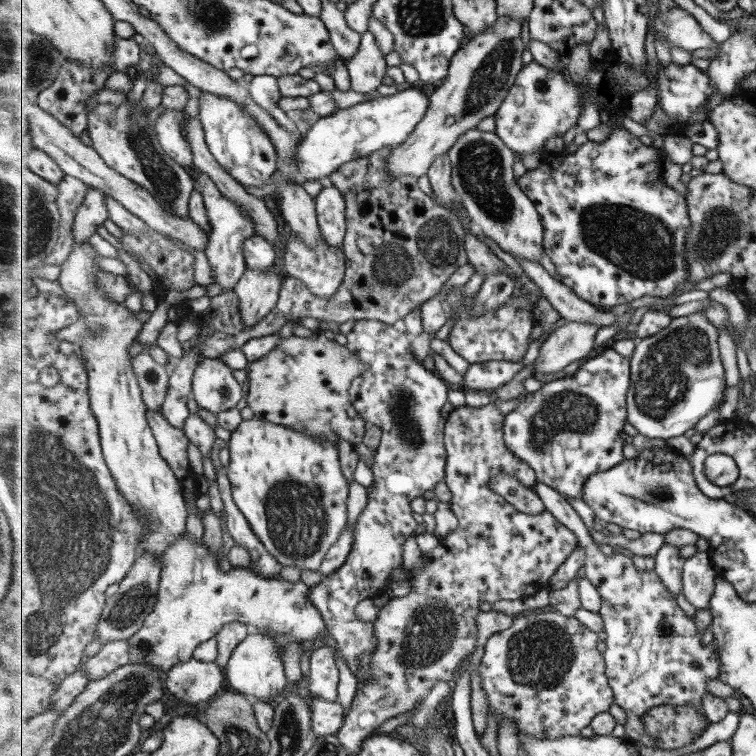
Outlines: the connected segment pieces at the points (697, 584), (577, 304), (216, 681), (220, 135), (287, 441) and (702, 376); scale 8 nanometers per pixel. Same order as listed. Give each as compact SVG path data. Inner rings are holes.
M699 552L686 559L683 593L693 607L697 609L710 608L711 598L715 594L715 578L718 575L709 552Z
M514 257L530 278L542 291L545 298L553 304L565 321L593 322L600 326L610 326L618 320L618 316L598 312L595 305L583 300L571 287L559 280L555 280L540 263Z
M193 658L169 671L166 687L175 697L197 704L215 696L223 688L225 676L225 670L218 663Z
M201 89L198 98L199 116L206 132L207 146L217 162L224 166L227 172L243 185L260 187L271 183L277 170L277 147L271 141L265 127L241 105L241 103Z
M267 419L242 420L227 442L230 465L227 468L233 500L247 517L257 537L281 565L320 571L327 551L343 536L349 514L349 481L343 473L340 450L329 439L301 433Z
M697 312L689 316L679 316L678 318L672 318L672 324L665 330L650 336L649 338L642 338L637 341L637 346L631 361L631 388L627 393L627 408L629 408L629 424L631 424L639 434L647 436L647 438L675 438L675 436L683 436L687 430L691 430L701 420L705 418L709 412L713 410L719 410L723 406L723 402L726 398L727 385L725 384L725 368L723 368L723 362L721 362L721 354L719 354L719 332L717 332L717 326L707 317L707 314Z

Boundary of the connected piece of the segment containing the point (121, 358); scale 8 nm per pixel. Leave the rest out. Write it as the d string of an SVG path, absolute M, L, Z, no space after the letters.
M76 243L70 257L61 264L58 283L63 292L75 302L80 318L60 335L63 340L75 346L75 353L87 360L85 365L88 370L90 401L98 418L107 467L127 500L151 521L149 532L145 534L139 550L151 553L163 562L171 545L175 545L175 541L179 541L183 533L188 532L189 512L182 483L163 458L150 419L147 418L149 408L134 369L134 357L131 356L131 346L138 342L139 332L143 331L146 322L125 304L102 294L95 283L97 274L103 272L103 268L97 264L97 256L99 254L93 244Z

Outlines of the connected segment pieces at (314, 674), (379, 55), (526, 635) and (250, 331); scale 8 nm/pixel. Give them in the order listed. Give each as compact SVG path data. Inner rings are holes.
M320 647L313 652L309 660L309 686L311 696L338 702L340 669L336 664L338 650L334 647Z
M369 31L362 34L357 55L347 61L351 88L361 93L371 93L383 84L388 64L375 36Z
M557 611L533 612L533 614L527 614L527 616L519 615L519 618L514 616L514 619L515 624L513 624L513 628L493 633L485 644L484 655L482 656L480 664L480 677L482 678L484 691L487 692L489 712L495 714L498 725L500 725L500 722L502 722L504 718L516 720L520 731L518 733L519 738L520 736L535 736L536 738L543 740L555 740L563 737L580 736L581 730L590 727L599 714L607 713L609 708L613 706L613 703L616 703L614 691L610 686L610 678L606 673L605 655L603 652L597 650L597 642L600 641L599 636L597 636L597 633L594 630L585 626L577 616L568 617Z
M391 145L371 153L367 157L356 158L354 161L340 166L339 171L327 179L329 184L339 188L346 197L347 230L343 249L346 257L346 276L338 296L331 297L329 300L317 297L311 293L309 287L301 279L286 276L277 306L256 326L248 326L240 312L237 293L230 290L217 295L211 300L209 310L202 312L196 318L199 330L190 339L193 346L201 347L202 356L217 358L231 350L241 349L251 339L276 334L285 324L289 324L291 321L299 322L300 318L311 317L318 321L330 321L339 325L349 322L349 320L357 322L378 319L383 323L401 325L402 321L411 315L411 312L426 305L427 300L441 295L446 282L450 280L456 270L468 263L466 230L451 210L431 200L419 188L419 180L415 175L402 174L396 178L394 174L390 174L387 162L390 160L393 150L395 147ZM202 321L207 321L213 328L207 333L207 336L200 330Z

